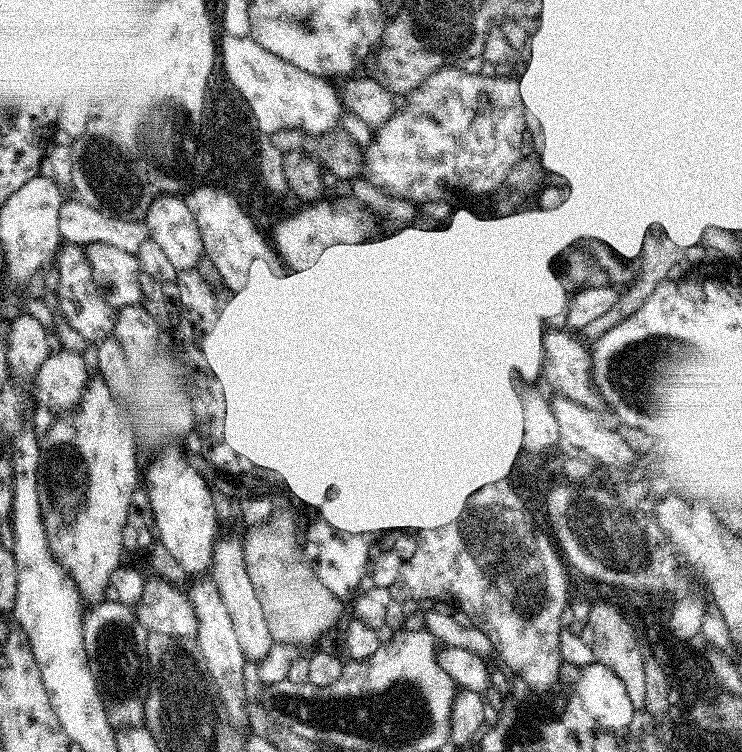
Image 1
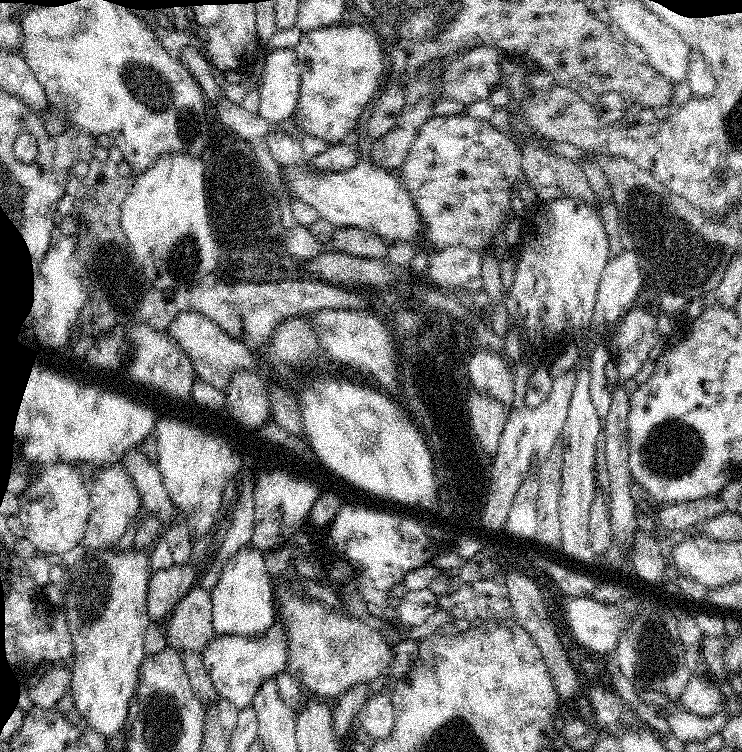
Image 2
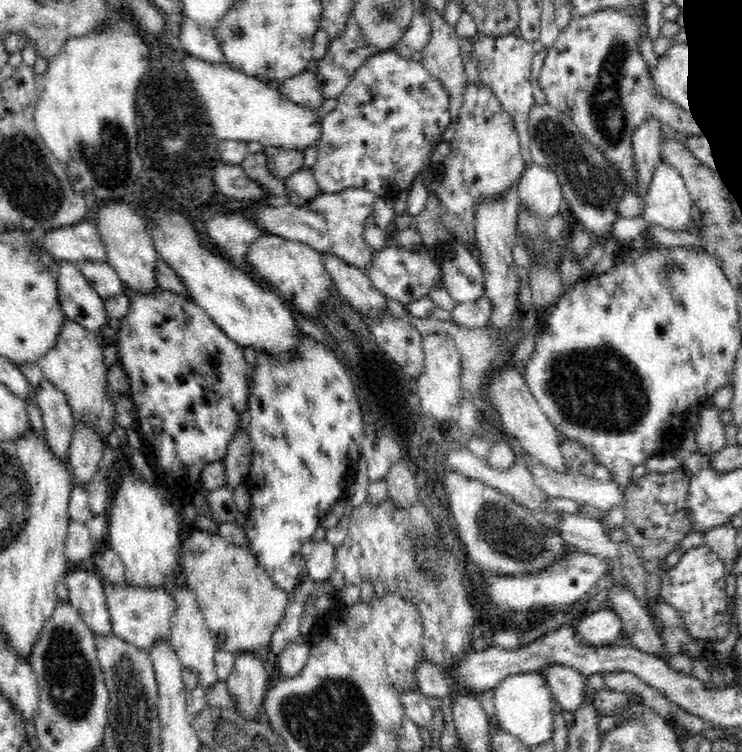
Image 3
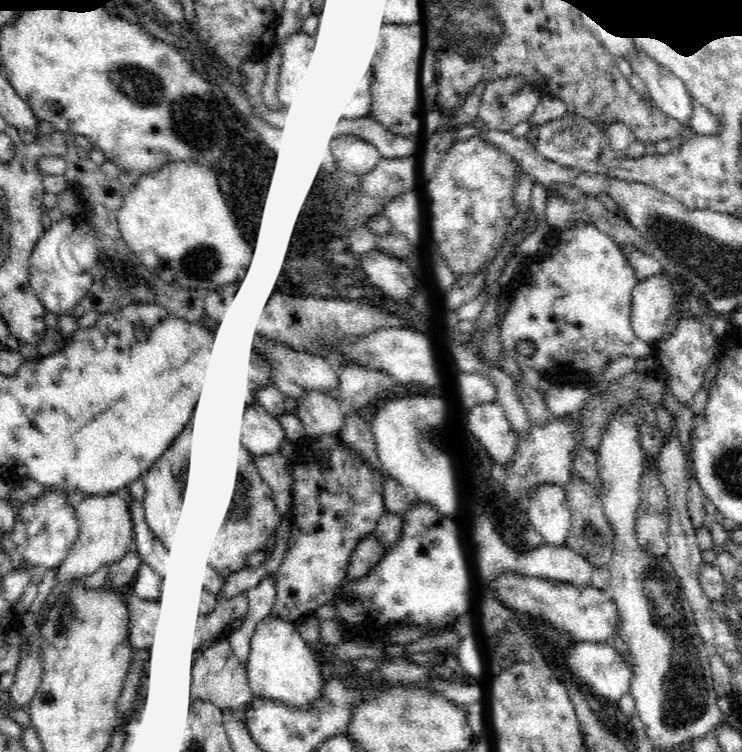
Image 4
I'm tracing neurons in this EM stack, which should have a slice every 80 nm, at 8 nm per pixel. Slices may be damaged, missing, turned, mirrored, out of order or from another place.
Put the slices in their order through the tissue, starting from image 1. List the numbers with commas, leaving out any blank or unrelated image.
1, 3, 2, 4

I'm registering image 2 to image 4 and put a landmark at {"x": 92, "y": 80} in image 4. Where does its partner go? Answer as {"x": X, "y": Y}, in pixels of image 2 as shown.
{"x": 117, "y": 82}

